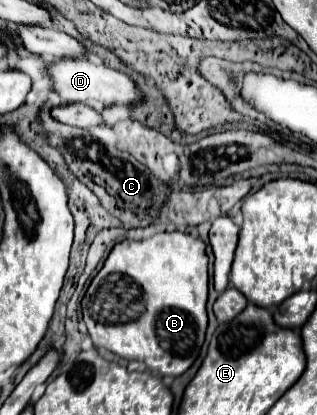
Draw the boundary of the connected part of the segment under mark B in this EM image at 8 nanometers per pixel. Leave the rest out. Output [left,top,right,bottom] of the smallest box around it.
[82,232,208,380]

